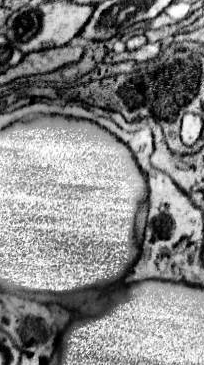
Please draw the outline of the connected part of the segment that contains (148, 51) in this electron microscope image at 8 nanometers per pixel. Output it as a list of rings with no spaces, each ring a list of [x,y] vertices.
[[[157,41],[157,43],[147,43],[147,45],[143,45],[141,49],[135,49],[135,51],[109,53],[109,57],[111,57],[113,61],[127,61],[127,59],[133,59],[133,61],[141,63],[141,61],[151,61],[151,59],[155,59],[159,53],[161,53],[161,43]]]

